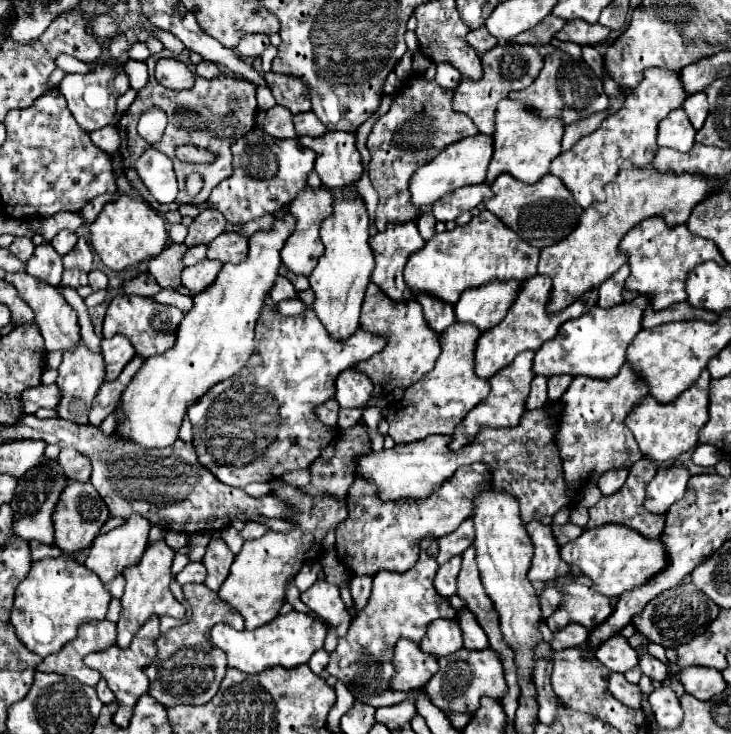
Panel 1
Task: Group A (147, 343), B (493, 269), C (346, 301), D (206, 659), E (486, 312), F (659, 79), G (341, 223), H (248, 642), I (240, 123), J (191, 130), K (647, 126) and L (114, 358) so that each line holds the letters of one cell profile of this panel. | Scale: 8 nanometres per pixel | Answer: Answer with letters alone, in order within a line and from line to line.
A
B
C G
D
E
F K
H
I J
L

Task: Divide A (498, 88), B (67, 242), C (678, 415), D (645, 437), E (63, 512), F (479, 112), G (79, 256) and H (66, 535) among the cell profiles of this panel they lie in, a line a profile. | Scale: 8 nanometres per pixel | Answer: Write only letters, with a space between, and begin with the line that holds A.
A F
B
C D
E H
G

